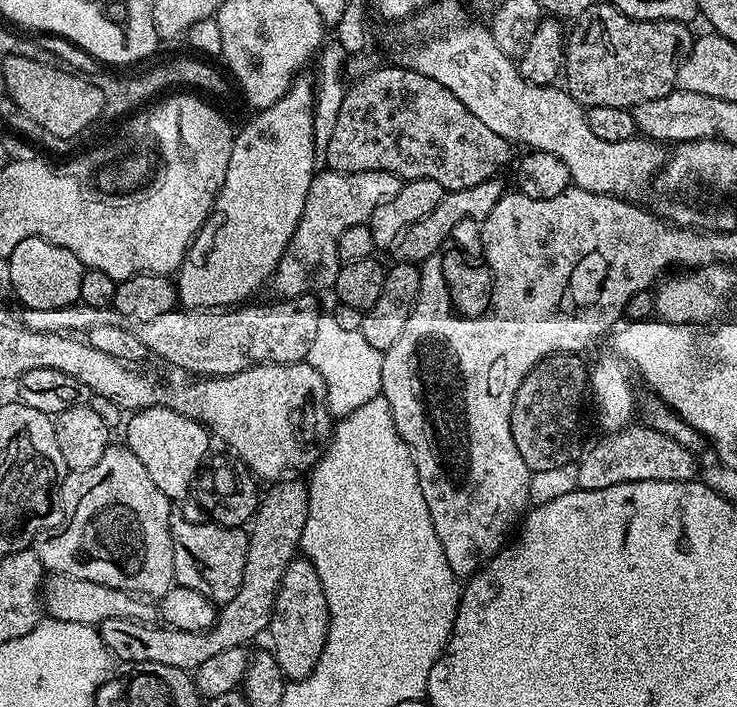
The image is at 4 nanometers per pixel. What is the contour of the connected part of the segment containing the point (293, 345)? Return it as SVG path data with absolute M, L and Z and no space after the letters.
M307 295L276 298L273 304L252 304L229 308L194 308L158 314L150 322L139 325L138 335L153 357L165 360L184 372L196 372L197 377L229 376L251 368L254 364L299 364L307 361L308 351L317 333L321 309Z

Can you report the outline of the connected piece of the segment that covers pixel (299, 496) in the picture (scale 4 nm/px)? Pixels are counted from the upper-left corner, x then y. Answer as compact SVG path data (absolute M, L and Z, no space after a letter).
M285 478L275 481L269 488L272 489L261 495L260 507L247 529L248 549L242 586L238 586L238 594L217 611L215 627L204 632L191 632L167 626L155 628L152 622L110 618L110 622L102 622L98 626L98 631L102 642L117 661L125 660L133 666L158 662L162 666L195 670L206 662L206 658L222 654L222 650L251 645L255 636L269 631L282 574L286 574L286 566L290 566L290 562L298 556L308 513L308 486L303 479Z

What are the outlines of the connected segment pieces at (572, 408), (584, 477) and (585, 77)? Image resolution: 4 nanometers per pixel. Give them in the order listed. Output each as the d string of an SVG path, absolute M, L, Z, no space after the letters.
M557 352L555 356L547 356L518 386L514 394L514 402L510 410L510 430L514 434L514 446L518 446L518 454L522 454L522 462L530 471L551 470L557 466L573 463L581 455L580 448L580 411L584 408L584 392L590 388L590 368L580 361L581 357L567 352Z
M629 426L620 429L618 432L608 432L604 434L604 437L589 452L587 449L579 457L578 463L576 464L576 469L578 470L578 489L606 490L606 486L618 486L626 482L646 482L647 480L653 480L654 482L686 482L687 480L697 479L697 453L686 450L684 446L678 442L674 442L672 438L666 434L662 434L658 430L647 426L639 427Z
M612 2L590 6L590 10L575 17L573 24L572 33L566 36L562 80L566 91L585 110L594 106L630 110L636 104L670 94L676 88L680 61L694 39L687 23L635 20L622 14Z

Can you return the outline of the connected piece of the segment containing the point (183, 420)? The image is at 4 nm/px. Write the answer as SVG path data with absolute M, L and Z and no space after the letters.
M162 406L142 408L138 412L131 413L127 417L126 428L127 424L126 447L134 454L134 458L138 458L138 462L142 462L142 466L146 466L146 474L150 474L154 486L158 486L158 490L162 490L162 494L166 494L173 502L179 502L187 492L189 495L193 491L194 481L206 460L204 455L208 452L208 440L210 441L208 429L198 421L186 418L186 414L178 414Z

